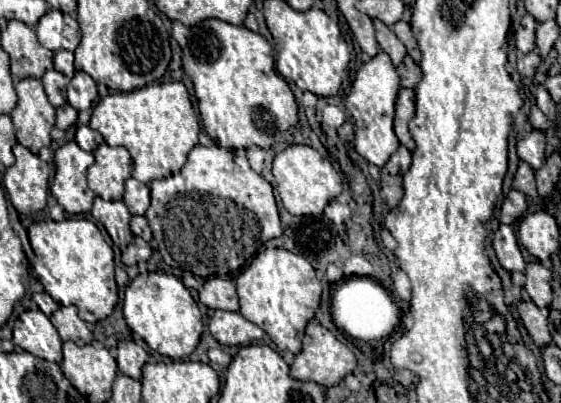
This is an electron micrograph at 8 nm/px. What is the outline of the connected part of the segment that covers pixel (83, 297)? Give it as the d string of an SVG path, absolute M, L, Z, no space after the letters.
M67 218L63 222L43 220L27 229L35 253L32 267L45 291L63 306L77 306L85 322L105 320L117 302L117 284L113 274L113 250L103 240L95 222L85 218Z

